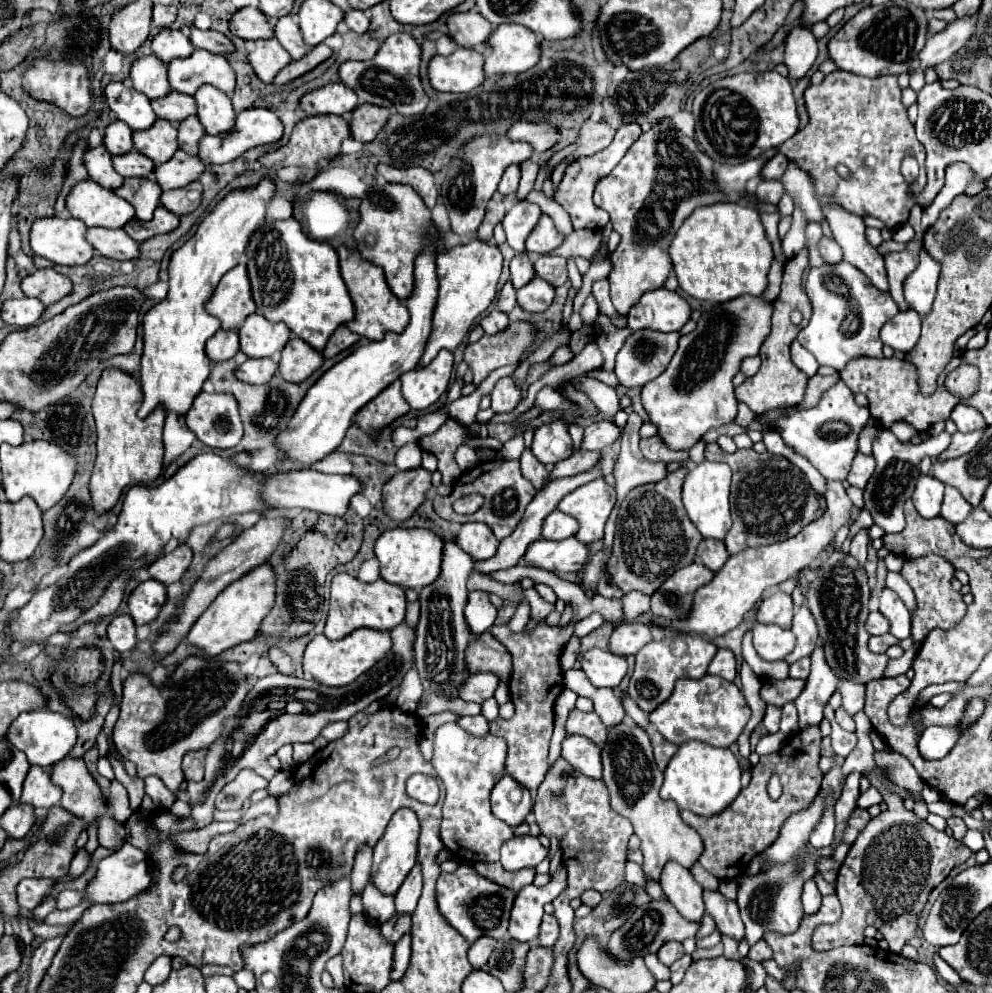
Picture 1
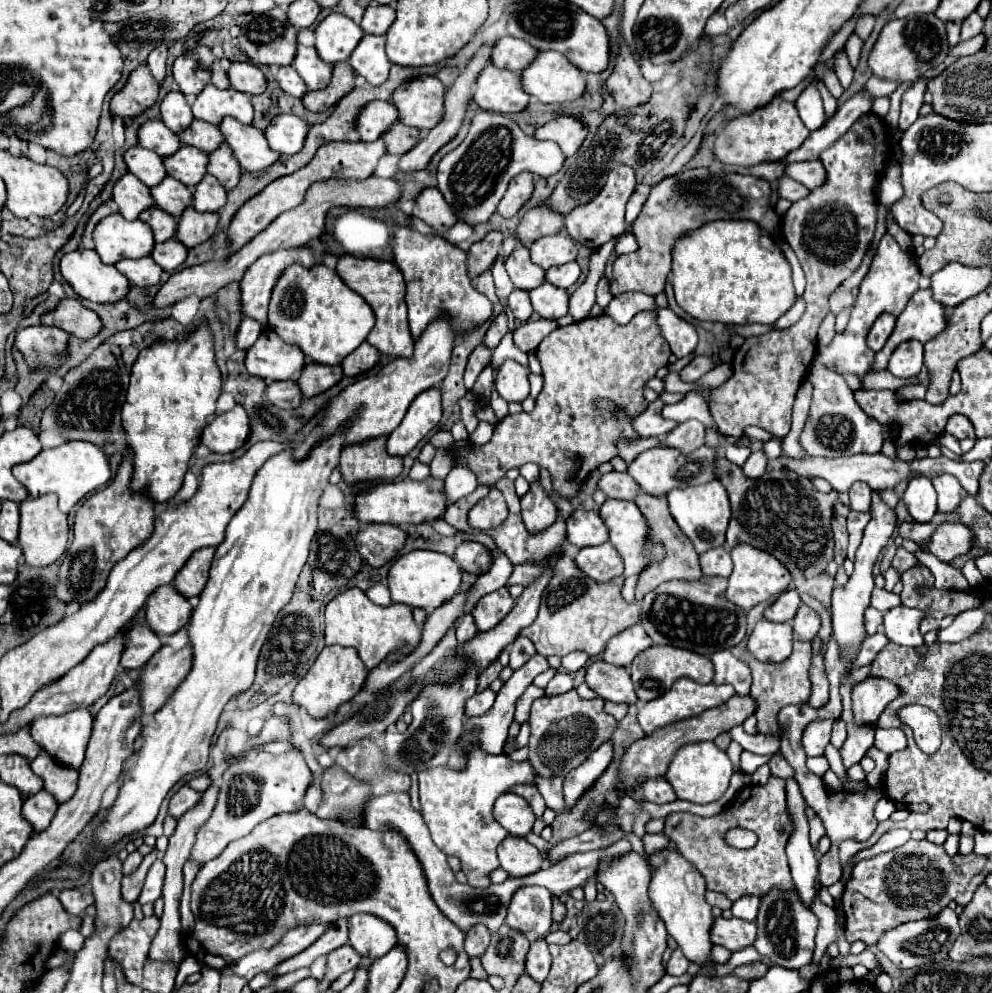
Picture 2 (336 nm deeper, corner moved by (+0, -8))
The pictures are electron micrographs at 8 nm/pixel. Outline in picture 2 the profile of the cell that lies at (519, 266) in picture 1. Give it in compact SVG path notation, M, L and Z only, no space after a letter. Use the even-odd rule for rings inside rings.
M514 288L508 300L510 300L510 308L512 308L514 316L516 316L518 320L526 322L526 320L530 318L530 314L532 314L532 306L530 306L528 292L526 292L526 290L516 290L516 288Z

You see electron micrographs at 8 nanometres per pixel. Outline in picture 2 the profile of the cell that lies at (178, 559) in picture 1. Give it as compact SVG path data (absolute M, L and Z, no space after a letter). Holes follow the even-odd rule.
M202 548L190 556L186 566L178 570L174 578L174 586L180 590L182 596L198 596L208 580L208 570L212 564L214 548Z

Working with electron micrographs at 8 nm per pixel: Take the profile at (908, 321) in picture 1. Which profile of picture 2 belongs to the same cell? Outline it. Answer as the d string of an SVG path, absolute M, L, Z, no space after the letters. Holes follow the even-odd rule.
M918 340L902 342L890 356L888 370L898 378L916 376L922 370L922 344Z

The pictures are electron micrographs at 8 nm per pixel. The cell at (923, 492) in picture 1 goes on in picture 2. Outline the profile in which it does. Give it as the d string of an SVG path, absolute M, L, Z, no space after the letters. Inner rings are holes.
M912 478L902 500L916 522L930 522L930 518L936 514L936 494L930 478Z

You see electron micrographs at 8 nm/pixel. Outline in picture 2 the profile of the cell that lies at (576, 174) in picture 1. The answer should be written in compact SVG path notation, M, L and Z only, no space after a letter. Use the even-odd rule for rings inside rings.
M616 166L610 174L608 180L604 184L604 188L588 202L582 206L576 206L568 216L566 216L566 230L570 234L572 240L590 246L592 250L598 250L598 246L606 244L608 240L612 240L614 236L622 234L626 230L624 224L624 208L628 198L634 194L636 190L636 176L634 176L634 168L632 166Z

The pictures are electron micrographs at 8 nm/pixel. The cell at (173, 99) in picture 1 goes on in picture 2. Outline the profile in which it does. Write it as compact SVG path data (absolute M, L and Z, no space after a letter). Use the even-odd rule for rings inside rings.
M194 120L186 130L180 130L178 138L184 144L200 148L202 152L216 150L224 142L224 136L220 134L218 126L210 126L208 122L202 122L202 120Z

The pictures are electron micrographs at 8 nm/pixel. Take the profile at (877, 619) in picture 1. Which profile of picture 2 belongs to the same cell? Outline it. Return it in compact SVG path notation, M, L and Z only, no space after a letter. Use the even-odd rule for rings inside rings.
M868 608L864 614L864 620L866 620L868 634L876 634L882 630L882 612L878 612L876 608Z

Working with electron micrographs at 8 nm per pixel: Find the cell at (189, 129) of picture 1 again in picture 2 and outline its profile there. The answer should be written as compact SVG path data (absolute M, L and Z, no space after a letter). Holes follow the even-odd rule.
M224 142L222 146L218 146L218 150L210 152L208 158L210 158L210 164L206 166L208 174L218 178L218 182L226 190L234 188L238 184L238 180L240 180L240 166L238 166L238 162L232 156L230 146L226 146L226 142Z

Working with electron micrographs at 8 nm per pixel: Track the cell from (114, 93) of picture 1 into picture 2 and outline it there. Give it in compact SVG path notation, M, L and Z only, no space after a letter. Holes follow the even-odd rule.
M146 120L138 128L138 146L154 150L160 156L168 156L180 148L180 140L170 128L164 126L162 120Z

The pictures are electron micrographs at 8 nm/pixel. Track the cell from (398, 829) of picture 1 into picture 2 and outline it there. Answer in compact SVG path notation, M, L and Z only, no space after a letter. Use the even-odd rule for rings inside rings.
M362 912L350 918L348 932L348 942L354 946L354 950L372 960L386 954L398 942L396 930L388 922Z

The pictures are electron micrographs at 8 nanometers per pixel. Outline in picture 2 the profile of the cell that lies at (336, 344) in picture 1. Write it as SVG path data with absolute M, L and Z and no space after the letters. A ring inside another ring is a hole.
M362 342L362 346L358 346L358 350L350 352L346 360L342 360L342 370L344 376L358 376L366 370L370 370L376 362L378 362L378 350L374 346L370 346L368 342Z

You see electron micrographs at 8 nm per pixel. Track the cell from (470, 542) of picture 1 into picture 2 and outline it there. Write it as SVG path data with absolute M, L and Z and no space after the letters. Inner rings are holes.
M462 542L454 554L458 566L470 574L486 574L492 564L492 552L480 542Z

